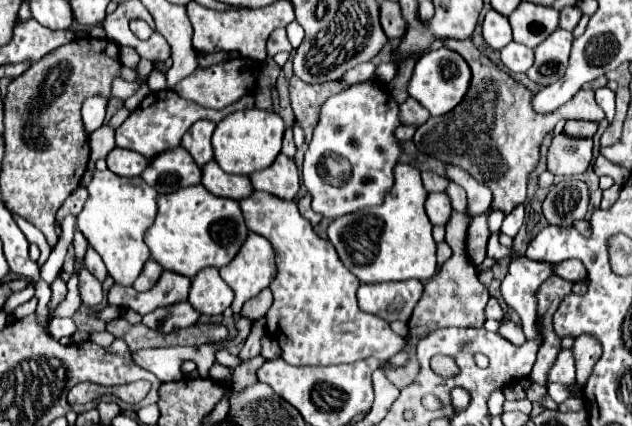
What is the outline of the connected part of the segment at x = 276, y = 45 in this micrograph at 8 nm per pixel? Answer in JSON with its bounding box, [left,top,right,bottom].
[268,28,292,56]

